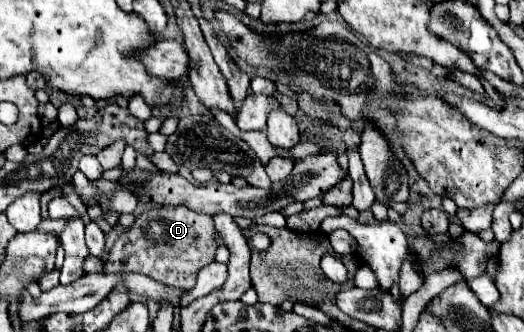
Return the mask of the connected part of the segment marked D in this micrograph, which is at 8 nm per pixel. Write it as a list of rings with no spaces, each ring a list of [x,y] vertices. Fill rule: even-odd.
[[[150,208],[140,214],[136,222],[118,236],[108,252],[106,274],[110,272],[138,272],[164,286],[190,290],[196,284],[200,268],[214,262],[216,232],[212,228],[212,216],[192,212],[190,208]]]

